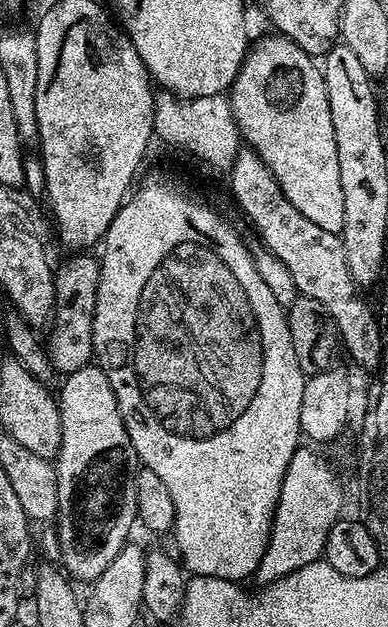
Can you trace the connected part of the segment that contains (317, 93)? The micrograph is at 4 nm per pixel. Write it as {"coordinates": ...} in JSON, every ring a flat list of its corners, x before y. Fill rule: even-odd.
{"coordinates":[[271,32,268,38,259,38,256,42,254,39,250,43,245,60,231,85,229,97,233,116,237,120,240,139,250,149,255,150,259,159,267,165,268,172,277,180,281,192,285,192,285,200,289,200,289,204,293,204,293,208,297,208,297,212,301,212,301,216,313,220,313,224,317,224,320,228,325,228,325,232,342,235,345,224,345,192,341,192,341,164,337,164,337,136,333,132,333,112,329,112,329,92,325,92,325,80,320,63,304,52,292,38,285,34]]}

